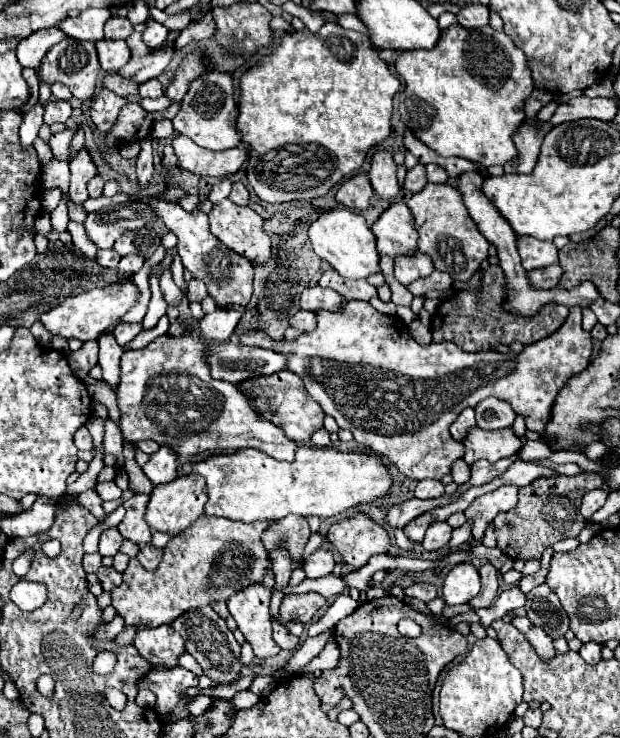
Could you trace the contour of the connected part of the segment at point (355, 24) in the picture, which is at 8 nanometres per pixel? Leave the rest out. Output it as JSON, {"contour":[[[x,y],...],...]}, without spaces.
{"contour":[[[342,13],[342,15],[338,15],[338,23],[340,23],[344,29],[354,29],[354,31],[360,31],[360,33],[368,35],[368,29],[360,23],[360,19],[358,19],[356,15],[346,15],[346,13]]]}

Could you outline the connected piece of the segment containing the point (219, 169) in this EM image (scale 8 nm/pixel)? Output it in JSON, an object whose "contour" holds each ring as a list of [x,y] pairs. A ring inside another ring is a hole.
{"contour":[[[178,135],[172,139],[174,155],[178,157],[178,169],[194,173],[194,175],[208,175],[208,177],[224,177],[236,173],[242,163],[246,161],[246,149],[234,147],[230,151],[206,151],[198,147],[186,135]]]}

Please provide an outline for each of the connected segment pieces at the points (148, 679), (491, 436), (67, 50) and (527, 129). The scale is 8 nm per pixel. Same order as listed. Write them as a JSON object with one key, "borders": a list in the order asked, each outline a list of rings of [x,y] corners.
{"borders":[[[[182,667],[164,669],[164,671],[152,669],[140,681],[142,689],[150,689],[158,697],[156,711],[160,715],[168,715],[178,705],[178,701],[184,699],[182,691],[196,687],[196,685],[198,685],[198,677],[194,673],[190,673],[188,669],[182,669]]],[[[510,427],[498,429],[498,431],[484,431],[484,429],[470,429],[470,433],[462,439],[464,443],[464,461],[468,465],[474,465],[478,459],[488,459],[488,461],[498,461],[502,457],[508,457],[516,453],[522,443],[514,435]]],[[[66,37],[46,53],[40,65],[46,83],[64,83],[76,99],[92,99],[100,75],[100,61],[92,41],[74,41]]],[[[536,119],[536,123],[524,121],[518,127],[518,133],[514,133],[514,145],[518,149],[518,157],[510,159],[504,165],[504,171],[506,173],[532,173],[538,153],[540,153],[542,139],[550,129],[552,127],[548,121],[540,121],[540,119]]]]}

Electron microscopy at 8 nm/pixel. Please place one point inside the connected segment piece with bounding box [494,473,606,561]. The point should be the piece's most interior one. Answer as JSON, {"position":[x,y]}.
{"position":[548,511]}

